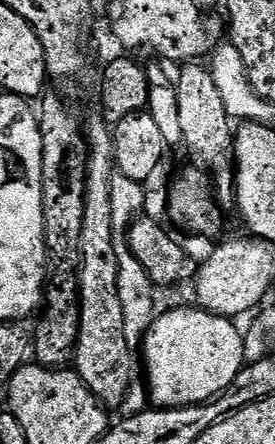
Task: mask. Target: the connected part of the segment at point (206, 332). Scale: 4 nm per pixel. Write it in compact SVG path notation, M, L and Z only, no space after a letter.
M197 306L178 307L175 311L166 311L155 318L150 331L145 335L146 379L149 402L158 407L187 407L193 403L203 403L214 398L240 373L244 366L244 335L233 327L231 320L224 315L213 315Z

